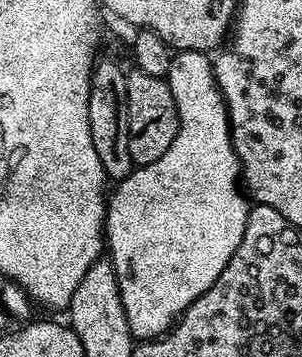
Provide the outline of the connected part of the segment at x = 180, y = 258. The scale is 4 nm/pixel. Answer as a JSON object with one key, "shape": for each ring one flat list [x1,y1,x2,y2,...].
{"shape":[[204,51,171,54,165,81,176,101,176,137,160,161,135,167,127,179,115,186,118,187,115,191,113,188,106,208,104,239,108,244,109,258,116,269,128,329,138,341,165,335,214,284,216,277,224,273,224,265,232,261,232,253,236,253,240,237,244,237,250,216,248,199,240,186,238,154,230,136,230,113,214,76,211,56]]}

